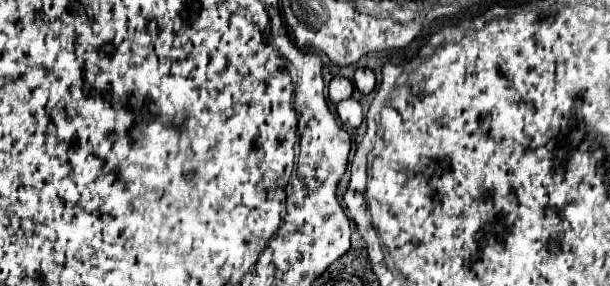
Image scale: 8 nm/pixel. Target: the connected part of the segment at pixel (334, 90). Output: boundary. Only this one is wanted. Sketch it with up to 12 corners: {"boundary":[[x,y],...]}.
{"boundary":[[337,76],[329,84],[333,104],[351,98],[353,84]]}

